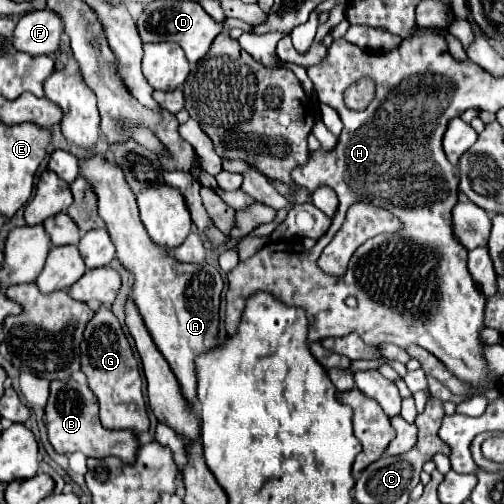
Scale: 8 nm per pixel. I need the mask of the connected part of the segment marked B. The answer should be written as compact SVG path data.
M52 381L50 397L46 403L46 429L48 441L56 449L56 453L84 453L86 457L118 457L124 463L132 463L136 459L138 439L132 431L108 431L102 429L98 419L98 401L88 385L80 385L76 381Z

